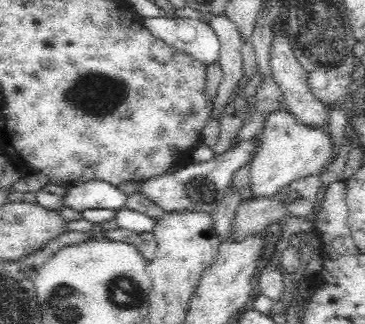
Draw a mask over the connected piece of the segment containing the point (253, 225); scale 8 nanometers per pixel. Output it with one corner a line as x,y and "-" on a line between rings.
277,196
273,199
258,197
243,200
232,221
229,237
234,236
237,240
242,240
244,237
254,236
288,214
289,210

